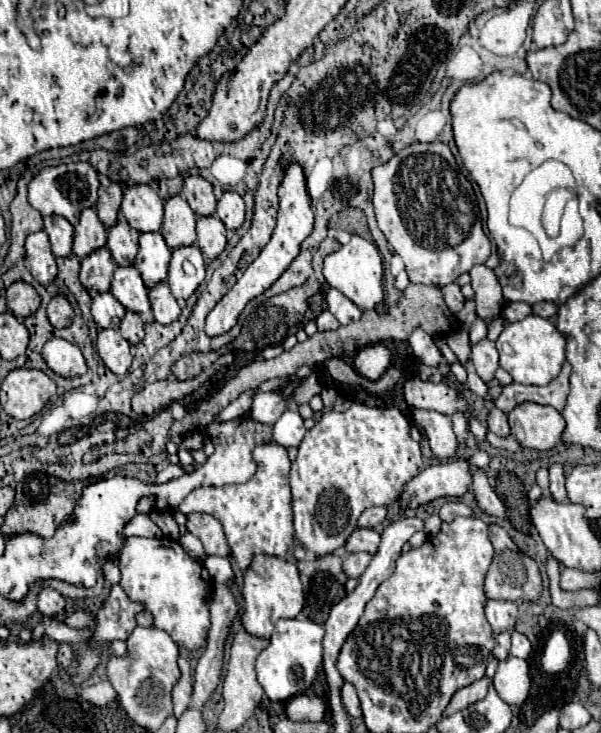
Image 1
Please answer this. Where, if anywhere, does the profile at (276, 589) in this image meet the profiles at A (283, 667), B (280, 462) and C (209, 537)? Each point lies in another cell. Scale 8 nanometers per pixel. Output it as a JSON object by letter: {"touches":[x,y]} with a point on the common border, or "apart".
{"A":{"touches":[278,621]},"B":{"touches":[265,555]},"C":"apart"}

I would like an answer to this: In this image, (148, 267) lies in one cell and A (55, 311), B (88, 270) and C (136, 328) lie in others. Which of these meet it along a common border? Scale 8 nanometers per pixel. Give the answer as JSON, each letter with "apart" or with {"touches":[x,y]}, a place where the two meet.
{"A":"apart","B":"apart","C":"apart"}

